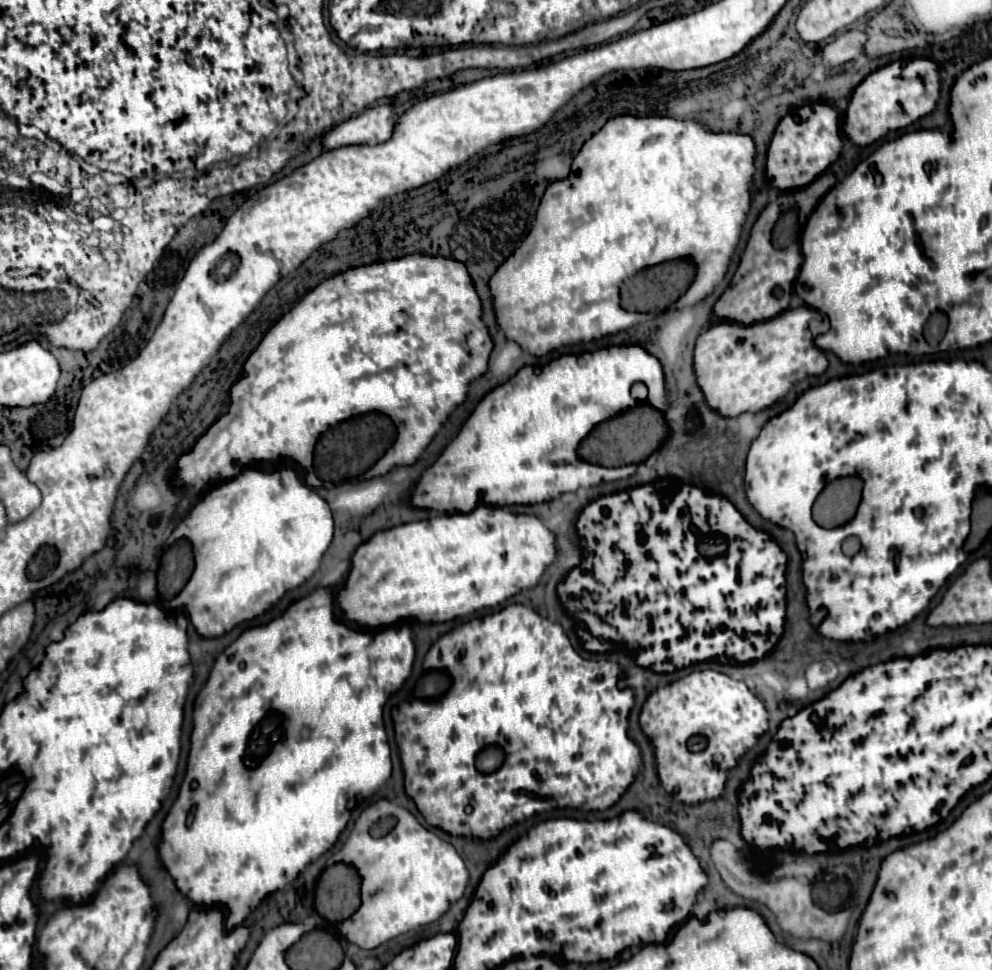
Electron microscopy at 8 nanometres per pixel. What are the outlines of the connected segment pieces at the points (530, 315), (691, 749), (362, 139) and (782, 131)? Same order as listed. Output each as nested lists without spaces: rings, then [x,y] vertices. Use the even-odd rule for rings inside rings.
[[[618,115],[616,119],[608,119],[608,123],[594,133],[588,143],[584,143],[584,147],[576,153],[576,157],[572,159],[572,171],[570,171],[570,179],[566,181],[554,181],[548,185],[538,213],[536,213],[536,223],[530,229],[528,237],[522,241],[522,245],[498,267],[498,271],[492,275],[490,279],[490,291],[494,295],[494,307],[496,307],[496,319],[498,325],[502,327],[502,331],[506,333],[508,339],[516,341],[522,349],[526,349],[532,355],[546,355],[552,349],[558,349],[570,341],[578,343],[578,341],[592,341],[598,335],[612,335],[618,331],[624,331],[632,325],[636,325],[640,321],[640,313],[630,313],[624,311],[620,305],[620,285],[626,277],[634,275],[636,271],[668,261],[668,259],[678,259],[678,257],[690,257],[694,259],[694,263],[698,265],[698,273],[694,283],[690,285],[690,289],[686,291],[686,295],[682,295],[676,303],[678,309],[688,307],[688,305],[696,305],[700,303],[704,297],[712,295],[716,285],[724,279],[724,275],[728,273],[728,265],[730,265],[730,257],[736,249],[736,243],[740,239],[742,233],[742,225],[746,221],[746,215],[750,211],[750,203],[752,203],[752,183],[754,183],[754,159],[756,159],[756,143],[752,139],[752,135],[742,135],[742,133],[724,133],[724,131],[710,131],[704,123],[700,121],[692,121],[692,119],[672,119],[672,117],[634,117],[634,115]]]
[[[696,671],[654,691],[642,707],[640,725],[656,749],[662,787],[678,801],[698,805],[702,801],[718,799],[724,793],[726,779],[738,765],[738,759],[748,753],[758,743],[758,737],[768,729],[768,711],[764,701],[756,697],[746,683],[734,681],[718,671]]]
[[[390,105],[366,109],[362,115],[352,117],[340,127],[334,127],[322,137],[322,149],[332,151],[346,145],[378,145],[392,137],[394,115]]]
[[[816,101],[816,105],[800,107],[804,111],[804,119],[796,121],[792,115],[782,117],[778,123],[772,143],[768,147],[768,161],[766,161],[766,175],[772,183],[782,189],[800,189],[812,183],[820,173],[828,169],[832,161],[836,161],[842,153],[842,129],[840,129],[840,113],[834,105]]]

